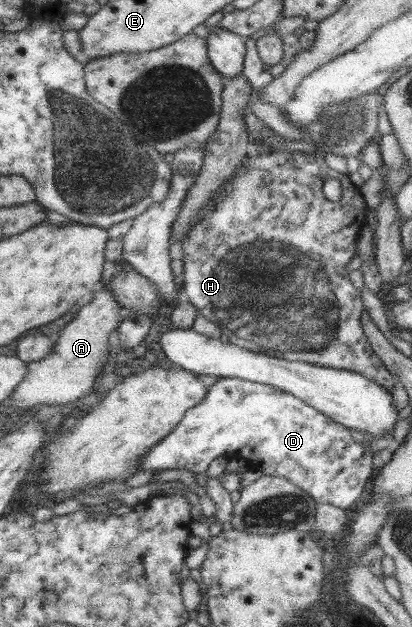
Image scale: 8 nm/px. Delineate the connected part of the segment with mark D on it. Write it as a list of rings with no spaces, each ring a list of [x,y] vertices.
[[[219,377],[217,382],[209,387],[205,401],[193,407],[177,430],[146,454],[139,472],[187,469],[196,474],[206,474],[212,461],[219,456],[225,456],[229,461],[246,460],[250,470],[289,479],[318,504],[330,504],[351,511],[356,499],[364,491],[364,485],[374,473],[373,455],[370,447],[364,447],[354,441],[347,427],[336,423],[296,396],[254,380]]]

